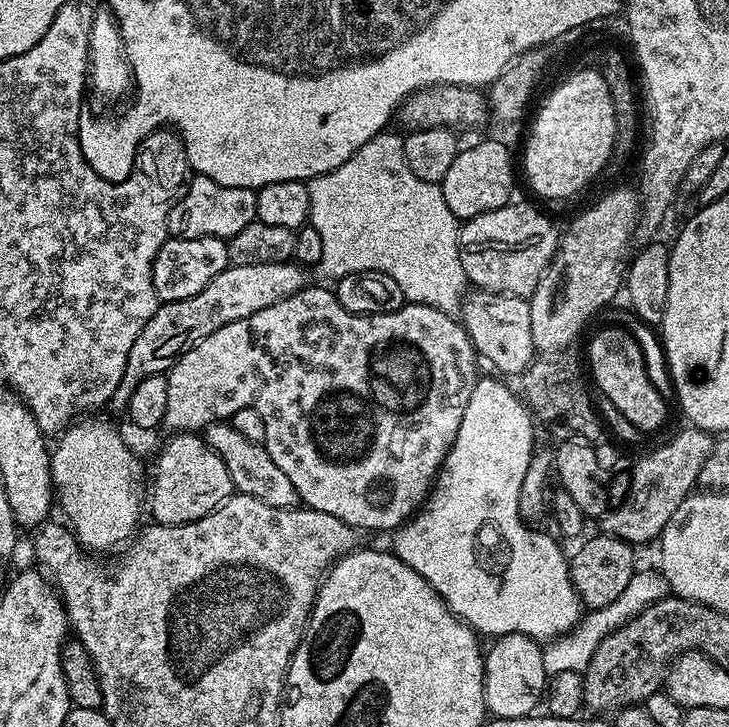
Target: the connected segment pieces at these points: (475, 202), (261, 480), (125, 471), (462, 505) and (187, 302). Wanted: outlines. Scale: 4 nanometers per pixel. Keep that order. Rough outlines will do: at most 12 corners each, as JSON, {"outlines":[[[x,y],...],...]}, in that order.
{"outlines":[[[500,140],[461,147],[439,185],[461,222],[513,199]],[[230,422],[204,441],[226,462],[232,487],[266,506],[297,507],[294,484],[263,444]],[[77,419],[52,487],[81,549],[137,535],[139,458],[110,421]],[[470,390],[394,554],[481,637],[545,642],[582,605],[520,518],[534,418]],[[296,262],[232,264],[161,303],[130,346],[110,408],[238,318],[301,292]]]}

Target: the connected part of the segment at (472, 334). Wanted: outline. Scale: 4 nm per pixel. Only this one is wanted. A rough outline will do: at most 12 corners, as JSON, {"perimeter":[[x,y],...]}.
{"perimeter":[[465,291],[458,319],[505,377],[537,355],[523,296]]}

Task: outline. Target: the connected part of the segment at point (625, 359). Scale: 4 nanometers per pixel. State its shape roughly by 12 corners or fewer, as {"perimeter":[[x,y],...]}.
{"perimeter":[[602,329],[588,344],[595,391],[641,434],[668,404],[630,333]]}

